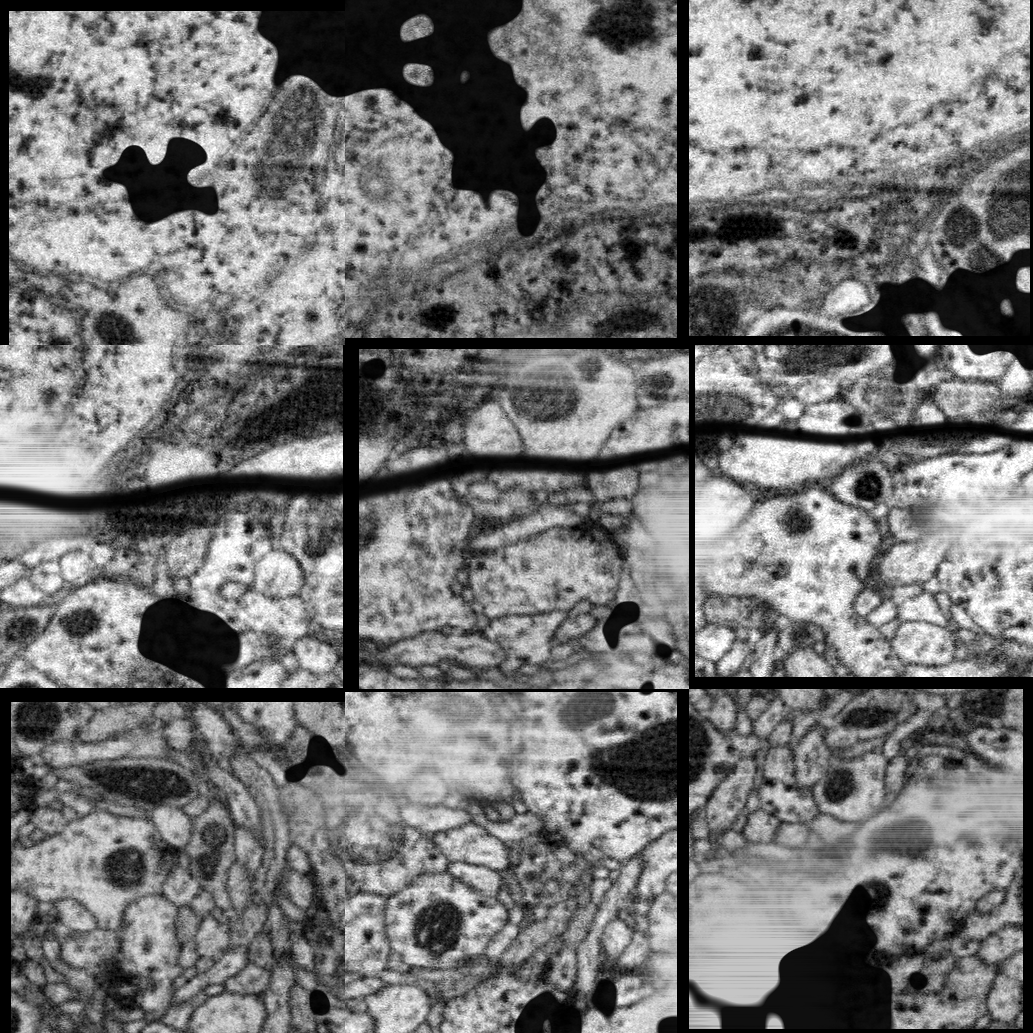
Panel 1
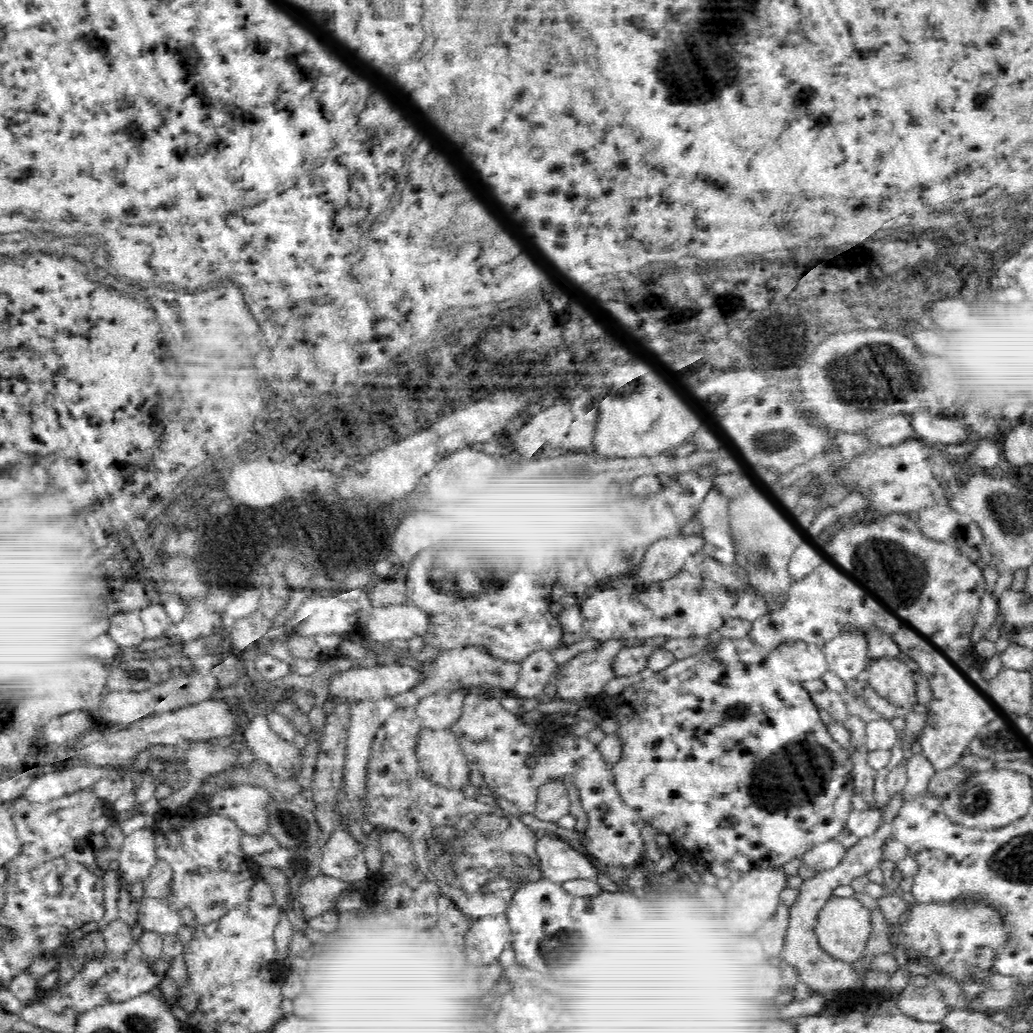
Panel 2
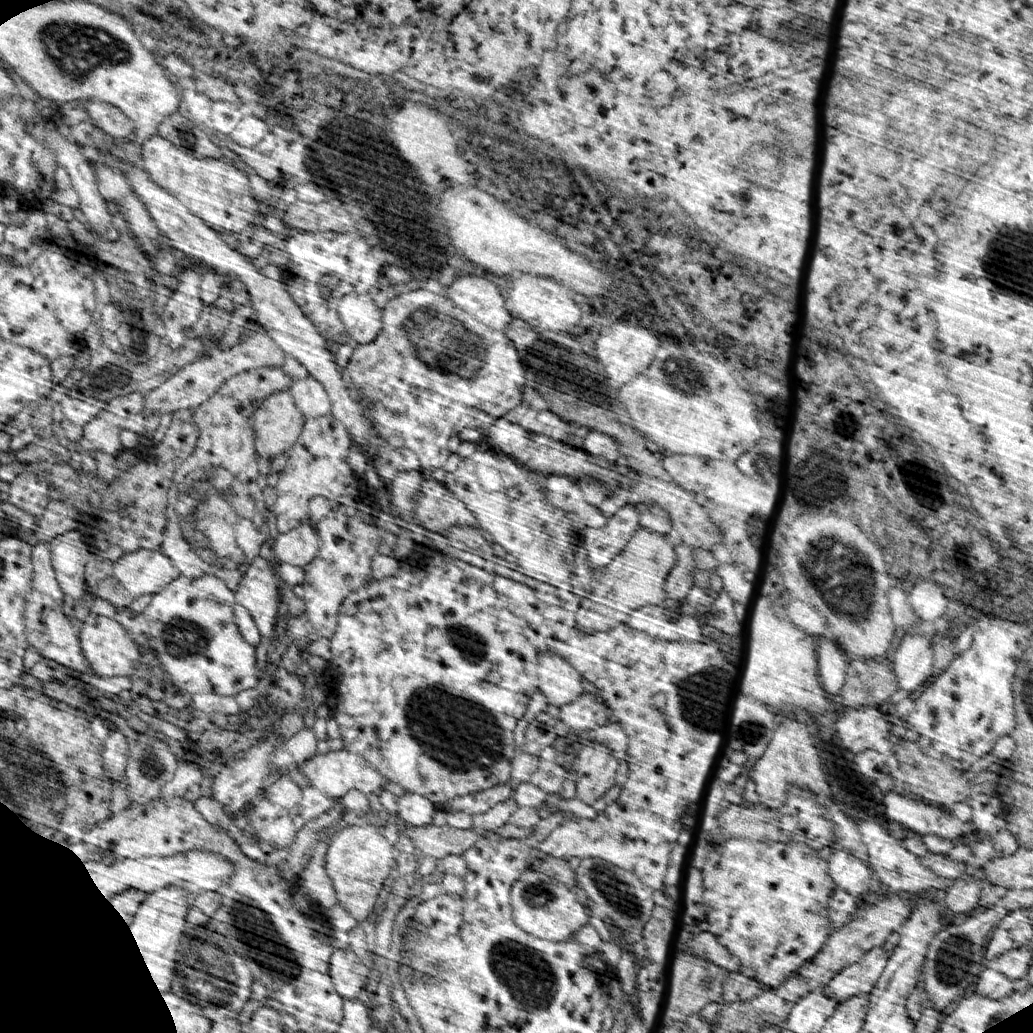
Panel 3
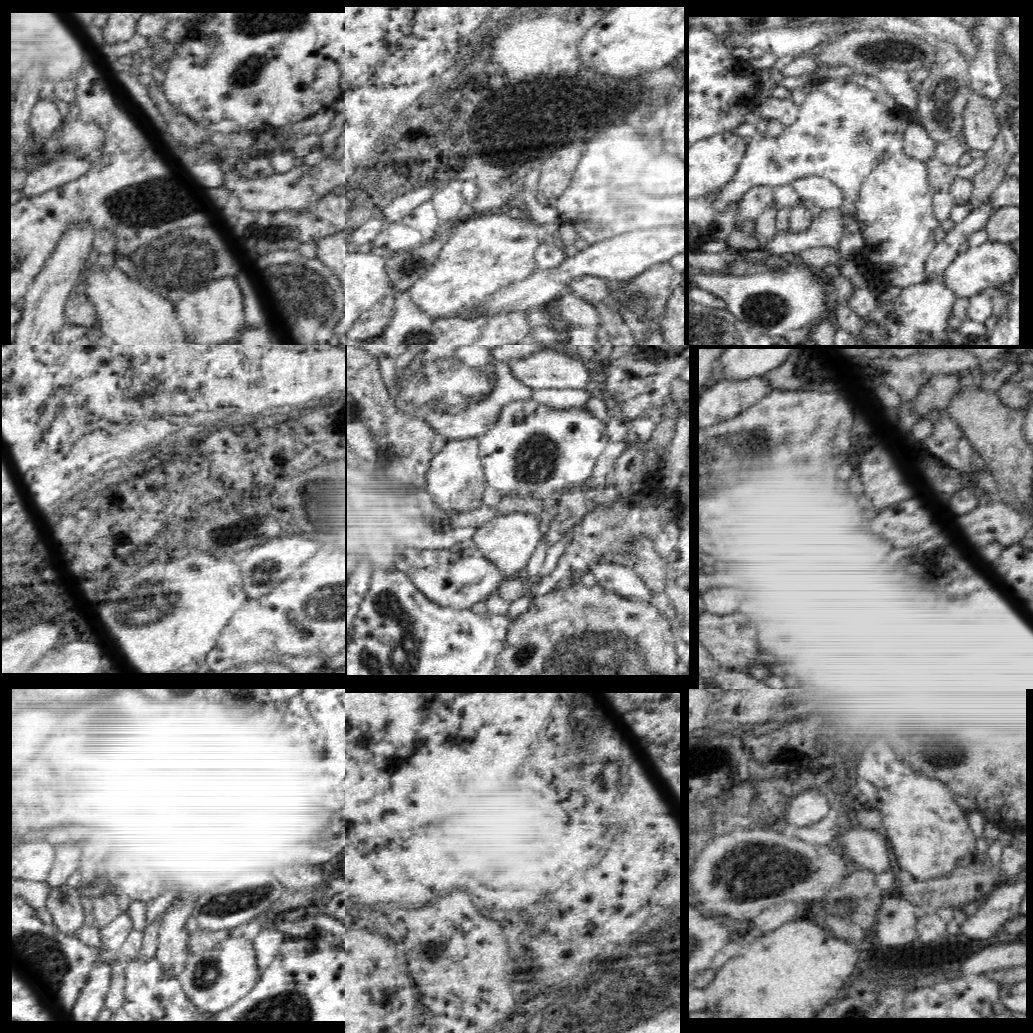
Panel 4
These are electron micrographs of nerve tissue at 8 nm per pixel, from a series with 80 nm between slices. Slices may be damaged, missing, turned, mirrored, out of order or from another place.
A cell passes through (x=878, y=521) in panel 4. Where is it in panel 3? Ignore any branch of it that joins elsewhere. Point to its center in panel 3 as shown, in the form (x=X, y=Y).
(x=435, y=509)

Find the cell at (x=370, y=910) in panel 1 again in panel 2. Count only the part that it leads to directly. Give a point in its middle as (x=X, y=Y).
(x=485, y=941)

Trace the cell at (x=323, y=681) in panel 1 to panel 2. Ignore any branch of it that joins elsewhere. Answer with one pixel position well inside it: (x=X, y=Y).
(x=442, y=761)

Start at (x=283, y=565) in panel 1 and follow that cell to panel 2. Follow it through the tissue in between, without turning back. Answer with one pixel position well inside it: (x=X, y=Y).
(x=405, y=622)

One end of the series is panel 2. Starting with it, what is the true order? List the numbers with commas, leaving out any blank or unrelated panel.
2, 3, 4, 1

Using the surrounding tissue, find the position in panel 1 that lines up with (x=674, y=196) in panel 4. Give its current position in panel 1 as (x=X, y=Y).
(x=290, y=603)

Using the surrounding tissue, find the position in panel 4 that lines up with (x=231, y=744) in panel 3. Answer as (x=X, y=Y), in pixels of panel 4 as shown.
(x=655, y=467)

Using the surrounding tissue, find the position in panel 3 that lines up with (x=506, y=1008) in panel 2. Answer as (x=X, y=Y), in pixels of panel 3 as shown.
(x=102, y=630)

